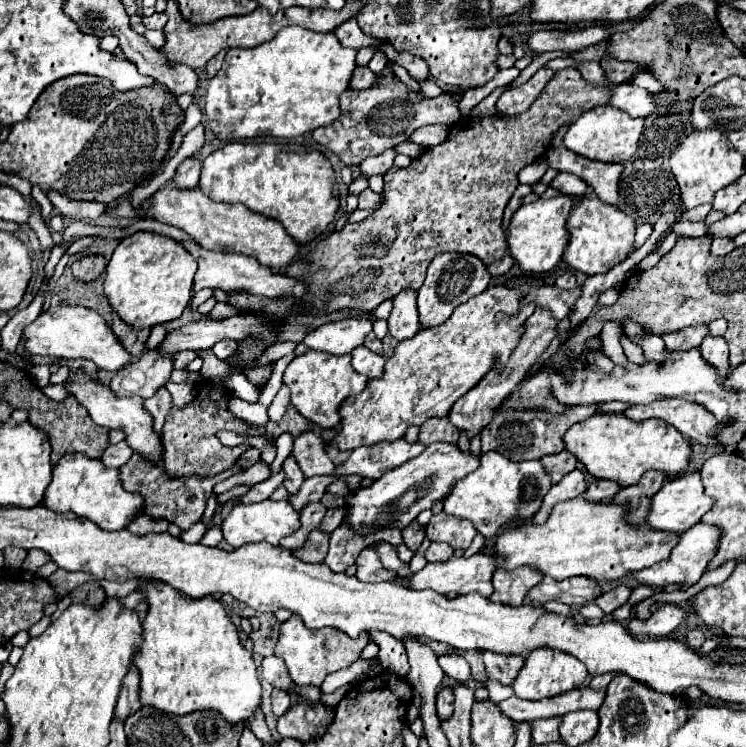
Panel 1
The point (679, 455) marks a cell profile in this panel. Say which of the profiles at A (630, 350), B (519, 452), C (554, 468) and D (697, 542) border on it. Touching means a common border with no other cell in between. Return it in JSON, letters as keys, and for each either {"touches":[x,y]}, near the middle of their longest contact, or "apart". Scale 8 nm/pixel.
{"A":"apart","B":{"touches":[576,423]},"C":{"touches":[571,453]},"D":"apart"}

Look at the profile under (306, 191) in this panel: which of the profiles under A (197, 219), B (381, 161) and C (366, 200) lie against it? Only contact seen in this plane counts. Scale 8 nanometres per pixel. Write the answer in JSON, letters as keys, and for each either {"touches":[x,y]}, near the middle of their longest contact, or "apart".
{"A":{"touches":[252,211]},"B":"apart","C":"apart"}

